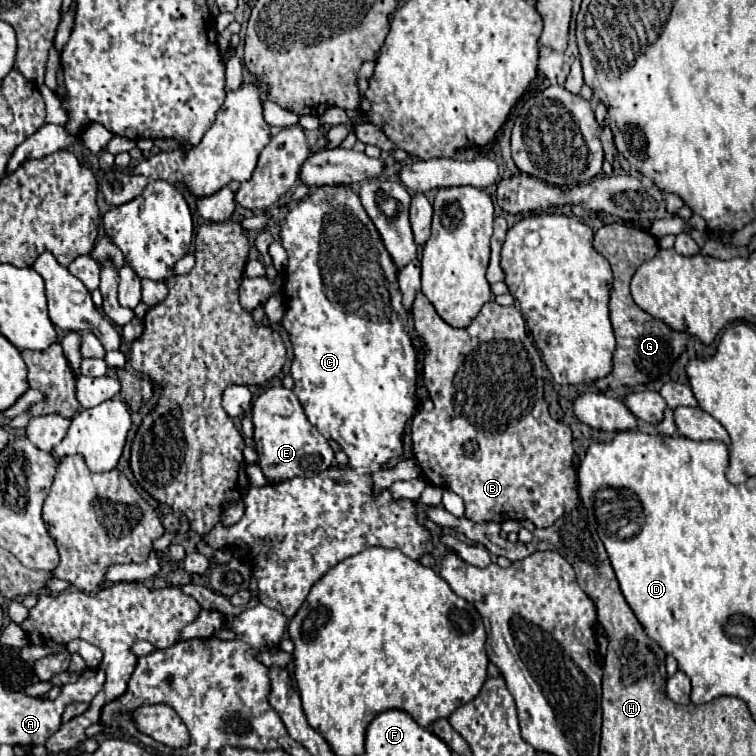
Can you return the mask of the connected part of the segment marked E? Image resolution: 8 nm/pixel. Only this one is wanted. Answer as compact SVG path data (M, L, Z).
M270 387L252 405L254 443L258 465L268 483L278 483L292 477L314 477L334 463L334 451L328 441L308 423L294 391L286 387Z

